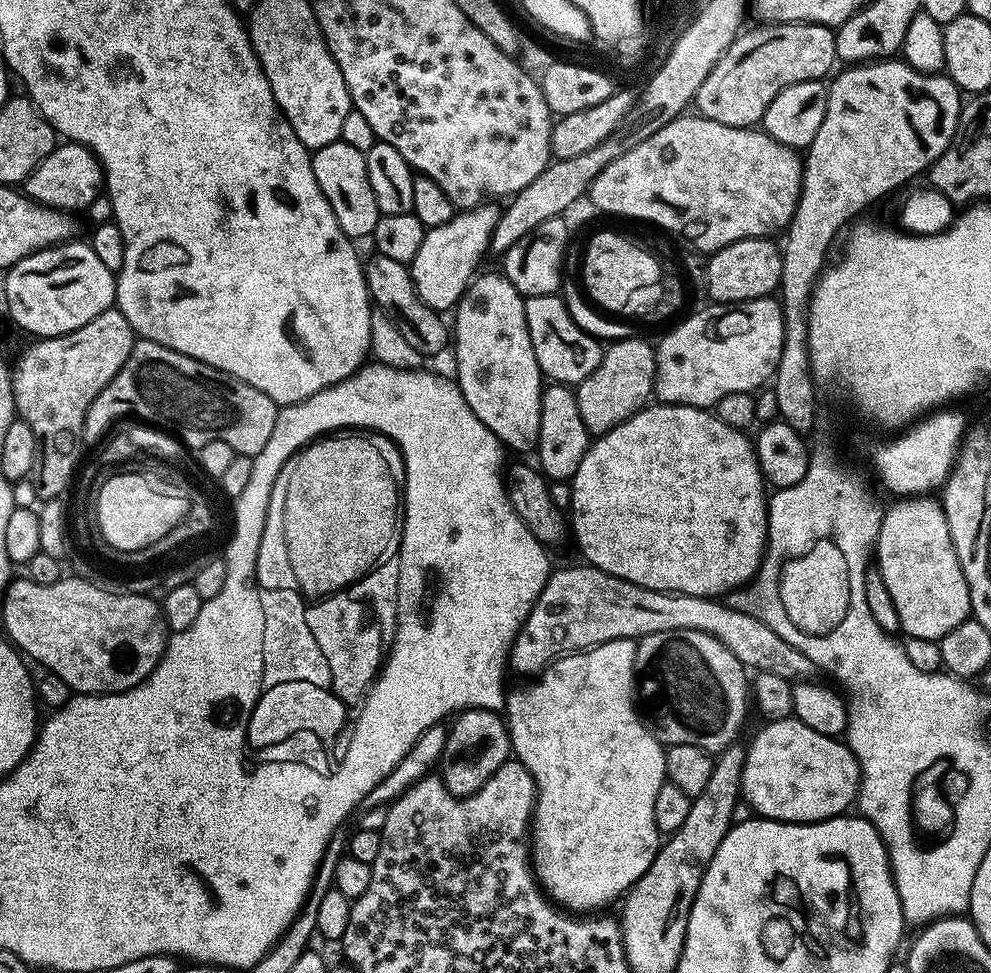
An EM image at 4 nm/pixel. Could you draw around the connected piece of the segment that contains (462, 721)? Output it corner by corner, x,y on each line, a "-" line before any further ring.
469,708
451,721
444,753
440,756
438,775
450,794
469,796
496,773
498,766
510,759
511,752
512,737
508,735
505,717
500,712
485,708

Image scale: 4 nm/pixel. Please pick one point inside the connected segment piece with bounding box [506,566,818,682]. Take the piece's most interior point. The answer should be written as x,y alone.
579,608

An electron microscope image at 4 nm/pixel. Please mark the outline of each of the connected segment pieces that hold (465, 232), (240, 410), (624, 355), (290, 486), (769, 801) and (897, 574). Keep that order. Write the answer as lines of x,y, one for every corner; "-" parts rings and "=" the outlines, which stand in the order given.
489,202
479,204
477,208
465,208
457,211
442,226
434,226
425,231
422,246
418,246
418,254
414,254
410,265
414,286
418,290
418,298
426,302
434,311
448,314
455,309
457,302
464,297
464,290
477,275
476,267
489,251
494,226
501,214
499,207
=
137,339
136,345
132,348
132,357
124,363
122,370
118,370
116,377
88,407
84,419
83,443
99,445
105,439
104,431
123,416
141,416
141,421
171,430
185,445
193,444
193,449
196,450
206,442
217,440
226,442
226,446
230,446
239,455
254,458
264,449
266,442
272,440
274,426
278,422
278,406
270,398
266,398
262,390
254,390
254,386
214,366
206,366
206,362
198,362
186,354
178,354
158,342
=
631,334
621,340
613,340
600,353
598,366
580,384
575,385
578,414
593,437
599,438
653,399
656,383
656,350
653,341
639,340
=
348,436
348,440
332,440
332,444
308,448
304,456
296,456
296,460
292,460
292,464
284,468
284,476
280,476
280,484
276,484
276,496
272,496
272,516
268,516
268,532
262,533
264,548
257,551
260,555
260,579
269,587
276,587
276,584
268,584
268,580
284,580
284,576
288,576
288,586
304,588
310,594
322,594
324,590
350,582
352,578
360,578
380,554
388,556
386,550
392,550
394,546
394,536
400,526
396,524
396,480
400,480
400,460
396,460
396,452
392,452
392,448
384,444
384,440
376,440
376,436
=
795,718
770,720
763,726
765,728
752,741
747,741
740,779
742,800
757,817
781,820
787,824
813,824
845,815
851,809
848,807
857,803
860,794
860,761
843,739
818,734
818,730
810,730
806,722
=
928,494
897,499
880,517
880,533
874,549
874,564
890,590
898,610
900,632
905,637
939,640
954,626
969,619
972,603
954,542
946,522
944,505

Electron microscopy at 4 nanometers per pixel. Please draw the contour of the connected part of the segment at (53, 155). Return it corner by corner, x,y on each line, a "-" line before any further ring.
60,142
28,176
22,184
23,195
47,208
58,208
61,212
79,213
87,210
90,202
101,195
104,188
104,168
92,149
75,142

